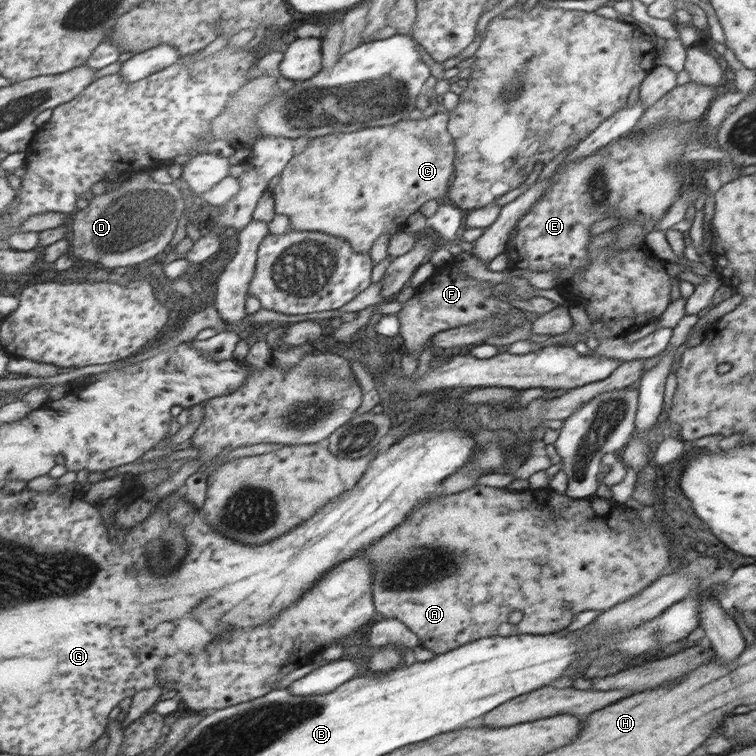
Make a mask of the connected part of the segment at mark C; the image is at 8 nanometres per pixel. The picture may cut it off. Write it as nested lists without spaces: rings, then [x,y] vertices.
[[[447,112],[433,113],[415,121],[403,119],[391,126],[363,127],[350,133],[333,133],[312,139],[306,149],[295,155],[270,189],[276,200],[276,213],[289,217],[289,229],[321,231],[347,239],[356,252],[369,250],[375,236],[399,233],[403,222],[423,202],[437,200],[449,189],[456,154],[453,141],[447,134]]]

